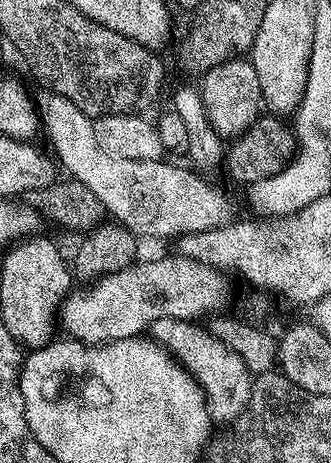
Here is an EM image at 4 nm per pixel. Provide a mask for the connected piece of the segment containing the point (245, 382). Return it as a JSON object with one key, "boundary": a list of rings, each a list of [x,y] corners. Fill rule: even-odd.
{"boundary":[[[163,318],[152,325],[150,334],[196,377],[197,384],[203,388],[208,399],[208,416],[213,423],[231,424],[244,413],[252,391],[248,369],[231,348],[212,335],[211,329],[204,327],[203,330],[200,324],[187,318]]]}

